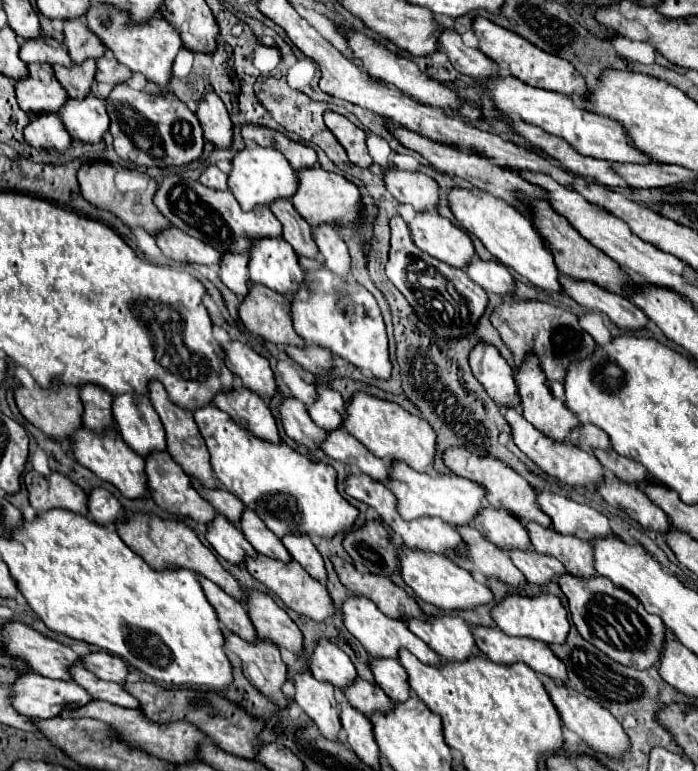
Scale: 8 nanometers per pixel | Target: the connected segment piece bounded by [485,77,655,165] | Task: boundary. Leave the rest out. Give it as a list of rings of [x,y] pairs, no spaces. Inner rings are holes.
[[[495,77],[485,83],[485,89],[489,91],[491,99],[503,113],[519,115],[525,123],[543,127],[547,133],[563,137],[581,155],[589,155],[589,157],[605,159],[605,161],[613,161],[613,163],[641,163],[643,165],[643,163],[655,161],[649,155],[635,149],[635,145],[627,137],[627,131],[619,125],[619,121],[583,109],[583,107],[575,105],[575,101],[567,95],[529,87],[527,83],[521,83],[515,77]]]

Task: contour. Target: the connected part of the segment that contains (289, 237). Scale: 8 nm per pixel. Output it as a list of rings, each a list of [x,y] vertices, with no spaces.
[[[275,201],[275,205],[269,205],[273,215],[283,225],[283,239],[301,255],[315,259],[319,255],[319,249],[311,237],[311,225],[303,221],[303,217],[295,211],[291,201]]]

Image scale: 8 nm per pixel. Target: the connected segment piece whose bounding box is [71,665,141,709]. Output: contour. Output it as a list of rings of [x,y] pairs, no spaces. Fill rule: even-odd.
[[[75,665],[71,667],[71,675],[73,681],[79,683],[83,689],[87,689],[87,693],[91,693],[93,697],[119,705],[119,707],[127,707],[127,709],[139,709],[139,701],[135,701],[135,697],[131,697],[131,693],[127,693],[123,689],[123,685],[119,683],[111,683],[111,681],[103,681],[99,677],[95,677],[93,673],[89,673],[85,667]]]

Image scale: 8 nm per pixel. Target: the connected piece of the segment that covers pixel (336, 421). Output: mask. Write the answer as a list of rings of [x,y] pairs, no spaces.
[[[315,381],[315,389],[317,389],[317,397],[309,405],[309,417],[325,431],[339,429],[345,417],[343,397],[337,391],[333,391],[327,383]]]

